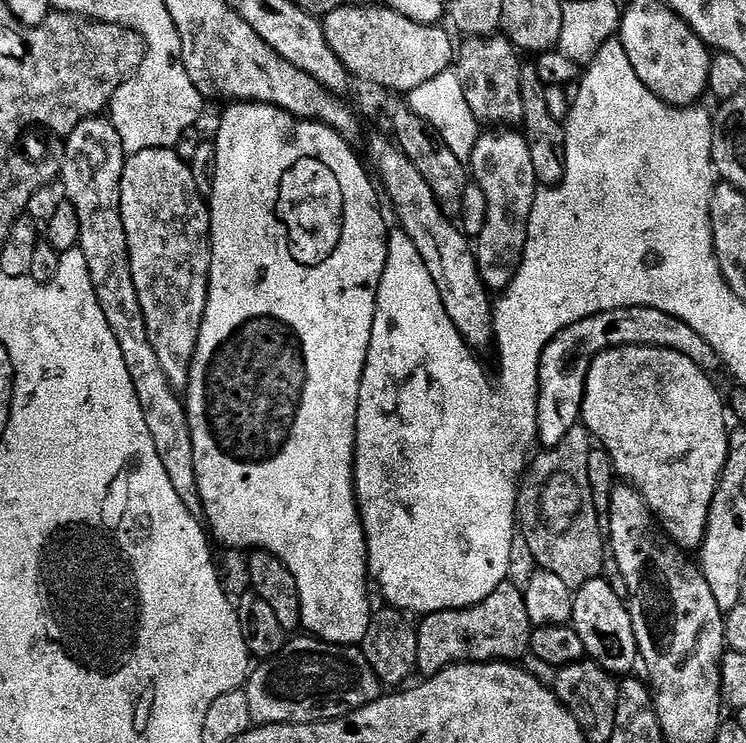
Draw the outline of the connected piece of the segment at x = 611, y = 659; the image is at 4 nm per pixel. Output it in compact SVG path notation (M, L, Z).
M597 578L575 589L572 597L572 618L570 625L581 638L587 659L593 660L598 666L602 666L606 671L611 672L613 676L617 678L623 677L625 674L633 671L631 668L635 664L637 667L640 651L636 645L632 615L628 613L626 600L619 597L605 579Z

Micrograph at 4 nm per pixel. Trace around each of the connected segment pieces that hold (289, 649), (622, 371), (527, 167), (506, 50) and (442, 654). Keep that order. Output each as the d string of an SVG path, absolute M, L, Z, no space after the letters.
M304 634L301 640L289 639L272 659L257 663L251 669L243 691L250 704L253 725L319 724L326 720L337 720L339 716L348 716L354 709L374 702L382 695L382 683L359 647L326 644L323 640Z
M626 344L623 348L608 348L605 352L600 352L597 356L593 356L592 365L584 383L583 427L587 428L595 439L596 436L600 439L600 442L598 442L599 447L608 453L609 458L612 460L612 467L621 477L624 475L628 479L625 481L644 497L648 507L659 517L658 523L664 535L681 550L689 550L688 548L692 548L692 550L699 549L700 543L704 541L710 502L714 498L716 487L720 481L720 476L724 472L726 458L728 457L728 437L730 432L729 429L724 429L726 400L725 397L724 400L720 397L719 390L712 385L712 379L713 377L709 373L704 372L698 366L694 366L694 362L690 362L690 358L686 358L674 350L669 348L647 348L641 344Z
M488 130L480 134L470 159L470 176L484 195L484 225L476 240L474 236L476 265L489 289L503 290L516 273L524 253L530 210L538 191L528 139L516 130Z
M503 34L470 36L463 43L454 56L454 71L470 110L484 126L519 125L524 118L524 107L520 97L522 60L516 45Z
M505 582L482 602L449 612L430 612L416 628L418 656L416 667L425 677L436 676L452 664L475 662L520 662L530 651L534 629L526 614L521 585Z

